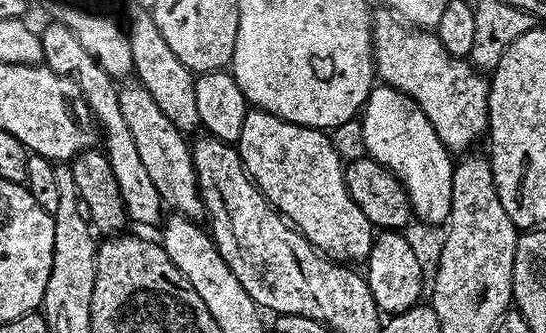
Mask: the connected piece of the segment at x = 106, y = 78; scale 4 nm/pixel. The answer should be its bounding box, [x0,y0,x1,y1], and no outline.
[41,22,164,225]

